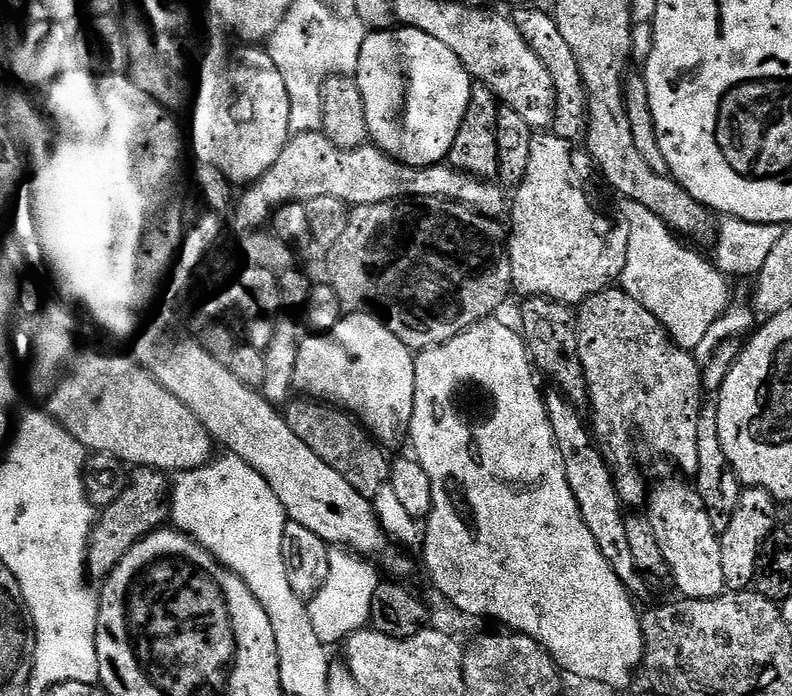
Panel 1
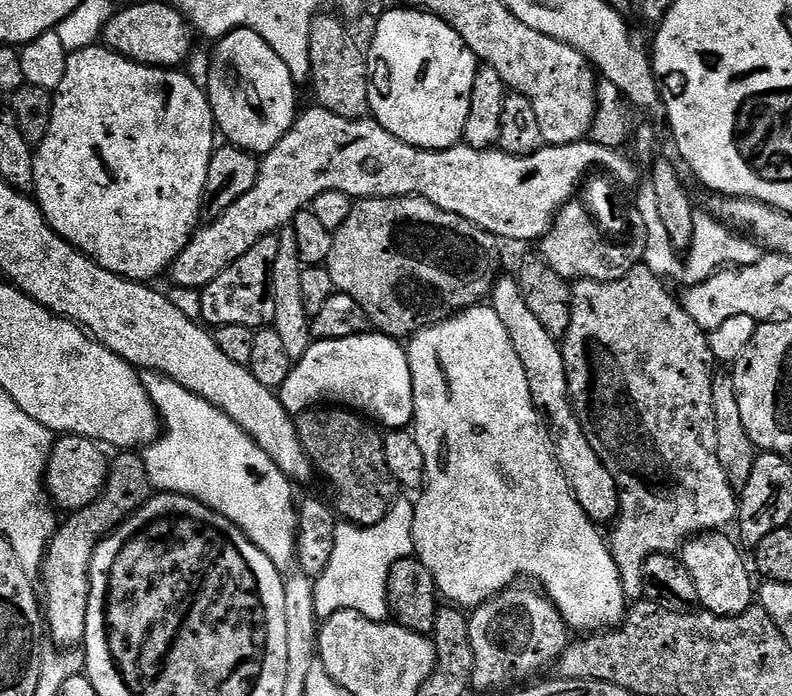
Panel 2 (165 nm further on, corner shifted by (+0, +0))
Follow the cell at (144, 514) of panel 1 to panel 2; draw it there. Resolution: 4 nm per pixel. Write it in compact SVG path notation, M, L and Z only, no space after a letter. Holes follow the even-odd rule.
M124 450L113 455L108 469L108 481L94 503L82 510L71 513L68 520L57 527L52 535L52 541L48 544L48 553L44 556L42 565L42 577L44 576L44 588L42 584L42 615L46 625L47 635L56 644L61 644L61 649L72 650L83 645L86 634L86 610L90 606L90 566L94 558L96 547L116 529L123 520L130 517L141 508L154 494L154 487L150 480L150 474L146 470L146 462L143 455L136 450Z

